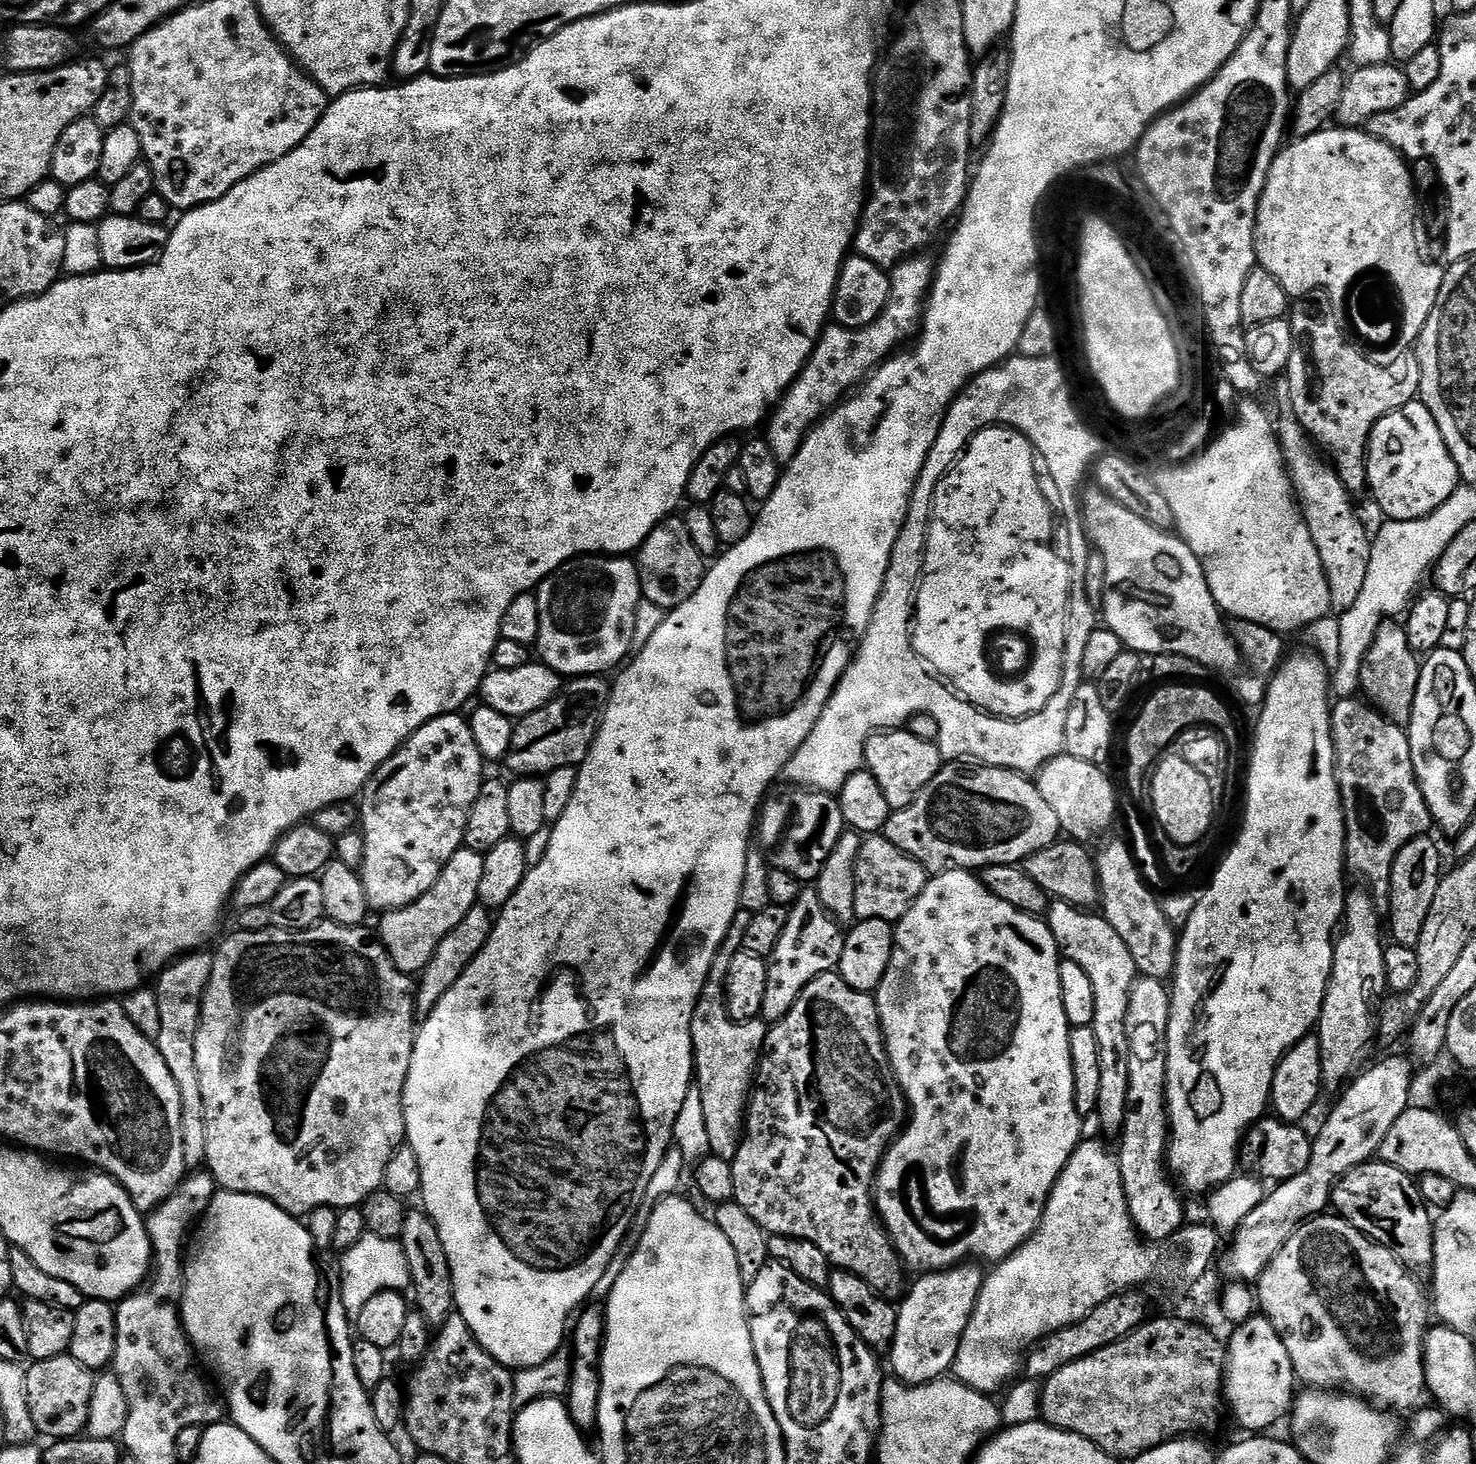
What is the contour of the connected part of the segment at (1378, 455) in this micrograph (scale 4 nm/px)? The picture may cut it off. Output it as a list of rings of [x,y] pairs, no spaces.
[[[1419,399],[1376,423],[1368,440],[1368,488],[1387,519],[1422,518],[1438,510],[1460,483],[1460,471],[1442,438],[1442,430]]]

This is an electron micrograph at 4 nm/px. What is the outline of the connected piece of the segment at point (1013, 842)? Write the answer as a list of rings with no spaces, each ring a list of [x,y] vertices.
[[[960,762],[945,763],[941,767],[940,773],[934,778],[930,778],[928,785],[918,794],[918,798],[914,798],[914,802],[910,802],[910,806],[895,809],[884,827],[882,835],[890,842],[894,842],[894,846],[898,846],[898,850],[902,850],[910,858],[917,860],[924,867],[925,872],[939,874],[948,871],[950,868],[983,870],[989,868],[992,864],[1019,865],[1021,862],[1027,860],[1029,856],[1033,856],[1038,850],[1046,850],[1046,846],[1050,846],[1061,839],[1060,823],[1054,814],[1054,809],[1046,803],[1046,798],[1042,798],[1042,794],[1037,790],[1035,783],[1027,775],[1012,772],[1009,768],[989,768],[987,766],[963,768],[964,766]]]

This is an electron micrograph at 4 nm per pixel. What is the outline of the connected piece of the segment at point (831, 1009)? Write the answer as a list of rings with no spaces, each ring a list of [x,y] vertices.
[[[839,971],[824,972],[802,994],[798,994],[798,1002],[790,1009],[790,1014],[782,1018],[777,1024],[771,1025],[768,1037],[764,1043],[764,1050],[760,1053],[760,1063],[754,1077],[754,1087],[750,1093],[746,1119],[744,1121],[744,1137],[740,1139],[738,1154],[730,1161],[732,1173],[734,1174],[734,1194],[732,1200],[762,1230],[769,1236],[785,1236],[786,1238],[798,1238],[806,1242],[814,1242],[822,1254],[826,1254],[828,1261],[832,1263],[833,1269],[841,1272],[849,1272],[858,1278],[862,1278],[879,1294],[885,1298],[900,1298],[905,1295],[906,1283],[904,1284],[905,1265],[884,1225],[880,1223],[880,1217],[874,1203],[874,1185],[876,1183],[876,1172],[880,1169],[880,1159],[888,1152],[893,1140],[900,1135],[906,1123],[906,1101],[904,1092],[900,1089],[900,1083],[892,1072],[892,1064],[888,1061],[888,1051],[884,1045],[884,1031],[880,1025],[880,1015],[876,1005],[876,997],[870,992],[859,992],[850,987]]]

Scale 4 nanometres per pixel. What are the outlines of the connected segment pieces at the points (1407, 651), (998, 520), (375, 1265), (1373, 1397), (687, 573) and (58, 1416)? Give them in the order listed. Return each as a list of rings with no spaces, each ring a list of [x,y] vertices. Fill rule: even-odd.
[[[1395,619],[1384,620],[1375,640],[1363,659],[1359,680],[1363,695],[1388,720],[1406,728],[1413,716],[1414,698],[1417,696],[1418,678],[1422,667],[1417,653],[1407,642],[1405,627]]]
[[[997,426],[987,428],[984,436],[975,436],[963,456],[956,461],[938,482],[936,497],[932,503],[932,521],[928,524],[928,541],[924,551],[924,573],[920,575],[920,586],[916,590],[916,603],[914,605],[914,619],[910,625],[912,645],[917,656],[921,660],[932,660],[940,672],[948,672],[947,683],[959,695],[963,696],[969,704],[977,708],[984,704],[984,710],[988,718],[996,718],[1000,722],[1025,722],[1032,717],[1040,716],[1044,709],[1048,708],[1052,700],[1060,695],[1060,689],[1064,686],[1064,677],[1068,668],[1068,624],[1071,623],[1072,599],[1074,599],[1074,578],[1070,578],[1070,530],[1064,520],[1064,512],[1060,509],[1058,490],[1051,482],[1042,481],[1036,477],[1038,472],[1038,460],[1034,455],[1032,443],[1021,432],[1014,428]],[[992,628],[1005,628],[1010,634],[1016,632],[1025,636],[1027,643],[1036,652],[1036,664],[1032,664],[1032,672],[1024,676],[1024,680],[1016,680],[1016,684],[1000,684],[1000,680],[992,680],[992,672],[988,672],[988,664],[984,664],[984,636],[992,632]]]
[[[365,1234],[357,1244],[350,1246],[350,1250],[342,1253],[339,1259],[340,1297],[349,1318],[362,1314],[366,1302],[370,1302],[370,1298],[374,1298],[374,1294],[404,1292],[411,1285],[410,1266],[406,1262],[406,1254],[402,1250],[399,1240],[387,1240]]]
[[[1325,1214],[1315,1216],[1312,1220],[1307,1220],[1297,1228],[1296,1233],[1290,1237],[1282,1250],[1274,1254],[1274,1258],[1266,1266],[1266,1270],[1261,1274],[1258,1281],[1258,1308],[1259,1311],[1271,1322],[1274,1330],[1282,1338],[1282,1346],[1286,1346],[1286,1354],[1290,1354],[1290,1362],[1296,1371],[1296,1379],[1301,1385],[1312,1390],[1343,1390],[1345,1393],[1358,1396],[1362,1400],[1367,1400],[1369,1405],[1381,1410],[1391,1410],[1393,1413],[1411,1413],[1413,1409],[1421,1403],[1420,1399],[1425,1399],[1426,1389],[1424,1386],[1424,1338],[1428,1335],[1430,1327],[1430,1300],[1420,1289],[1420,1284],[1415,1275],[1390,1254],[1380,1244],[1375,1244],[1368,1236],[1363,1236],[1354,1226],[1350,1226],[1338,1214]]]
[[[666,518],[646,538],[646,542],[638,549],[638,567],[640,569],[640,591],[643,599],[654,602],[654,606],[671,610],[682,606],[698,590],[698,586],[704,580],[706,571],[705,557],[690,542],[690,534],[686,530],[683,519]]]
[[[73,1356],[29,1363],[26,1368],[26,1402],[30,1402],[30,1418],[34,1418],[37,1433],[41,1437],[52,1436],[48,1438],[53,1441],[79,1437],[88,1427],[95,1385],[96,1376]]]

